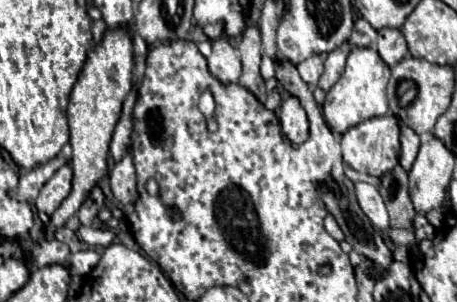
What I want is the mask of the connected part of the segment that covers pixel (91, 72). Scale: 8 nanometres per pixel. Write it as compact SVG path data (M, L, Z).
M108 29L94 51L90 53L78 83L74 85L68 101L68 127L70 127L70 145L72 145L72 191L62 201L62 205L52 213L48 225L44 227L46 235L54 235L90 197L90 191L106 177L108 173L108 147L114 133L114 127L122 113L122 99L132 89L132 37L126 29Z

